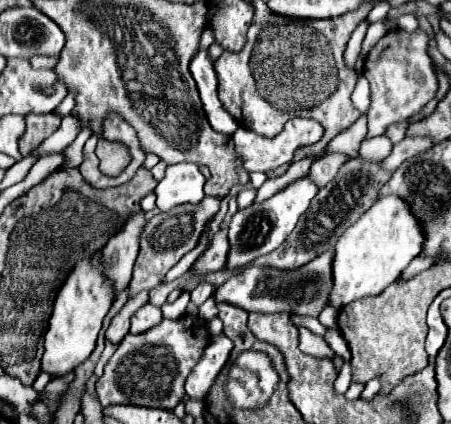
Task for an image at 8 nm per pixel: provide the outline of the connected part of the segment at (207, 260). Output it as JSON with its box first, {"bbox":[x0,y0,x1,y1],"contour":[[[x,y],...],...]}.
{"bbox":[190,230,228,276],"contour":[[[218,230],[212,236],[212,244],[210,248],[194,262],[194,266],[190,268],[192,276],[204,276],[216,270],[222,270],[226,264],[226,254],[228,254],[228,238],[226,238],[226,230]]]}

